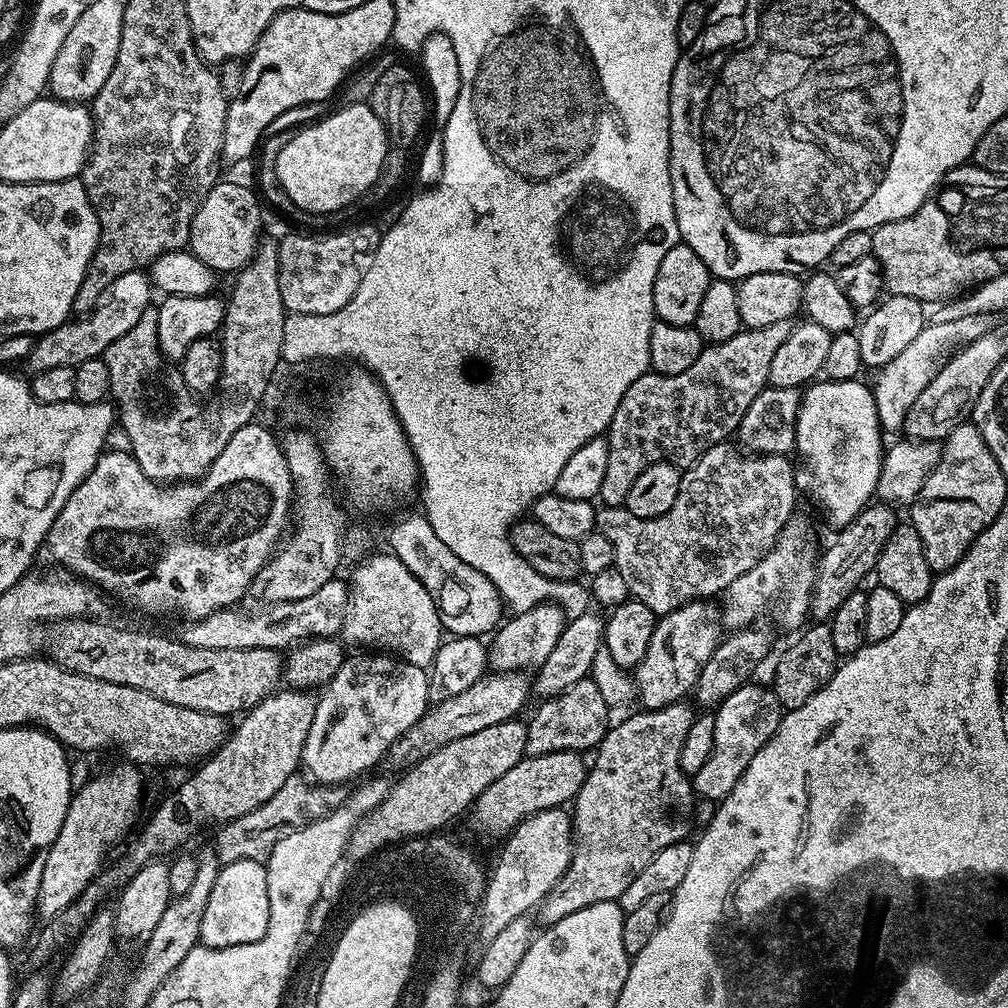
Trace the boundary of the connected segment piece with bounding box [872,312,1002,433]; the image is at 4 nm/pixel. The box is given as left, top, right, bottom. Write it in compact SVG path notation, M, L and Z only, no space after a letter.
M994 312L974 314L943 324L927 323L921 333L906 346L906 350L884 365L877 373L878 378L876 384L873 383L872 389L881 429L885 433L899 433L904 427L910 406L936 376L938 368L943 363L944 355L999 327L1002 322L1000 319L1002 319L1001 315Z

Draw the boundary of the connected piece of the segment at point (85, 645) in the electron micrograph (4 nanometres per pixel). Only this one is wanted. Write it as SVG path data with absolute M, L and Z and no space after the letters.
M96 618L55 621L49 627L52 629L46 632L47 655L71 672L98 678L102 682L130 686L186 710L209 712L225 718L258 706L271 692L281 687L284 679L285 657L274 648L195 648L180 638L171 640L168 636L155 636L152 632L135 632L132 628L115 628L112 624L100 623L104 622Z

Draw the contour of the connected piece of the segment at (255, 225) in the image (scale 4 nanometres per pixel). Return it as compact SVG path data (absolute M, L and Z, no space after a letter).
M218 182L210 190L210 194L206 194L206 198L202 202L202 206L198 206L198 214L194 214L194 222L190 226L190 238L187 247L202 262L206 262L206 266L210 266L213 272L223 274L235 274L241 268L252 260L252 255L256 252L256 245L262 239L260 233L260 204L261 201L251 192L244 184L224 184Z

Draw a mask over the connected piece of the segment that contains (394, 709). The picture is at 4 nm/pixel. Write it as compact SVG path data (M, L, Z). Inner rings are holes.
M391 654L370 655L374 656L349 655L319 693L314 722L310 726L310 734L306 734L302 761L303 771L308 771L307 775L317 785L344 786L347 780L354 779L359 772L370 771L383 756L385 759L391 753L393 744L403 738L406 730L421 720L430 707L430 676L425 669Z

